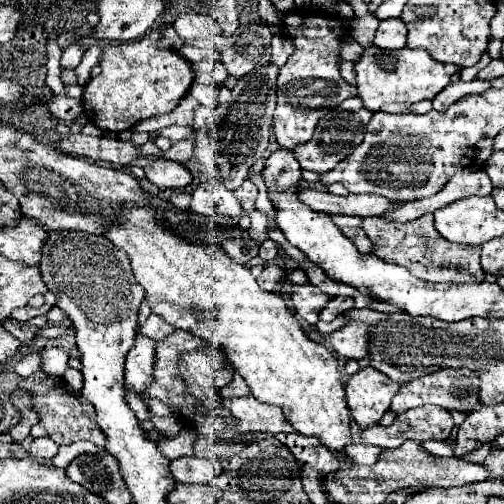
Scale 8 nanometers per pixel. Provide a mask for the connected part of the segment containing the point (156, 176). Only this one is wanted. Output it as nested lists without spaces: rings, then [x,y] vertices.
[[[156,161],[144,171],[148,181],[160,189],[182,189],[192,181],[190,171],[176,161]]]

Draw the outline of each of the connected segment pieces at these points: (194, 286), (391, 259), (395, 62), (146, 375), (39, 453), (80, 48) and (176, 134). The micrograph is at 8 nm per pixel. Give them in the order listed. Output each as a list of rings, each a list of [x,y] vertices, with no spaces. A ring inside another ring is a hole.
[[[134,205],[128,207],[124,221],[126,223],[122,225],[114,225],[106,233],[106,239],[110,239],[118,249],[128,253],[132,271],[136,275],[136,281],[146,291],[146,299],[152,307],[152,313],[160,315],[176,329],[190,331],[192,335],[220,345],[228,363],[246,379],[248,387],[252,389],[252,395],[262,403],[278,405],[298,433],[316,435],[322,441],[322,445],[326,445],[330,451],[342,451],[346,445],[352,443],[350,411],[346,407],[338,361],[330,349],[326,349],[322,343],[312,341],[304,333],[292,309],[288,309],[288,305],[278,293],[262,291],[256,279],[252,277],[250,269],[238,265],[220,247],[196,245],[176,239],[172,233],[160,227],[160,219],[156,219],[156,215],[152,215],[152,211],[148,209],[138,209]],[[198,311],[210,313],[212,321],[198,317]]]
[[[422,215],[406,223],[368,217],[364,219],[362,229],[376,245],[374,253],[380,255],[380,259],[384,259],[386,263],[396,263],[406,267],[418,279],[432,283],[480,283],[484,279],[484,270],[480,262],[482,247],[448,243],[436,231],[432,215]]]
[[[366,47],[358,61],[354,61],[354,73],[356,73],[356,87],[358,95],[366,109],[372,113],[380,111],[382,105],[390,103],[418,103],[422,99],[434,99],[448,83],[454,73],[458,73],[460,67],[446,65],[434,61],[424,49],[380,49],[380,47]]]
[[[136,335],[134,347],[126,355],[126,385],[140,393],[148,383],[152,383],[152,363],[154,363],[154,349],[156,341],[144,335]]]
[[[38,437],[32,441],[30,445],[30,453],[34,457],[42,457],[42,459],[50,459],[58,453],[58,445],[50,439],[50,437]]]
[[[72,43],[68,49],[64,49],[62,53],[62,67],[76,67],[82,61],[82,55],[86,51],[86,45],[82,43]]]
[[[172,125],[172,127],[164,127],[164,129],[158,131],[160,137],[168,137],[172,143],[174,143],[174,141],[180,141],[180,139],[186,139],[186,137],[192,135],[192,133],[194,133],[192,127],[176,127],[176,125]]]

